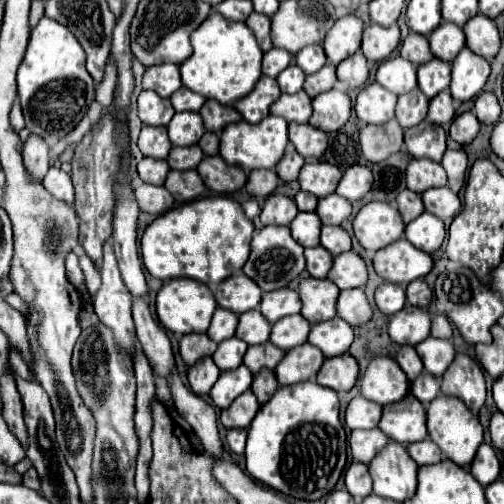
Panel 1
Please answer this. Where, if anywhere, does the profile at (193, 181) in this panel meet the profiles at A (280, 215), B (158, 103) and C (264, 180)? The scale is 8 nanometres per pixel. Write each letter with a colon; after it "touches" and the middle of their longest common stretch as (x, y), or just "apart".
A: apart
B: apart
C: apart

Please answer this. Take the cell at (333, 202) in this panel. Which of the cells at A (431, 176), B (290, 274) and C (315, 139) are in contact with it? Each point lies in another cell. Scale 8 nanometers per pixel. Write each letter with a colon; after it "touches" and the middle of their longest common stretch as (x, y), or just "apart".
A: apart
B: apart
C: apart

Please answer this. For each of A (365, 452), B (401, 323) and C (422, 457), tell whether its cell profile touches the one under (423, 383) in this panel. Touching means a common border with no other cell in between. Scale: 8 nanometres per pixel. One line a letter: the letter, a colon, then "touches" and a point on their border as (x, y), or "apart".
A: apart
B: apart
C: apart

